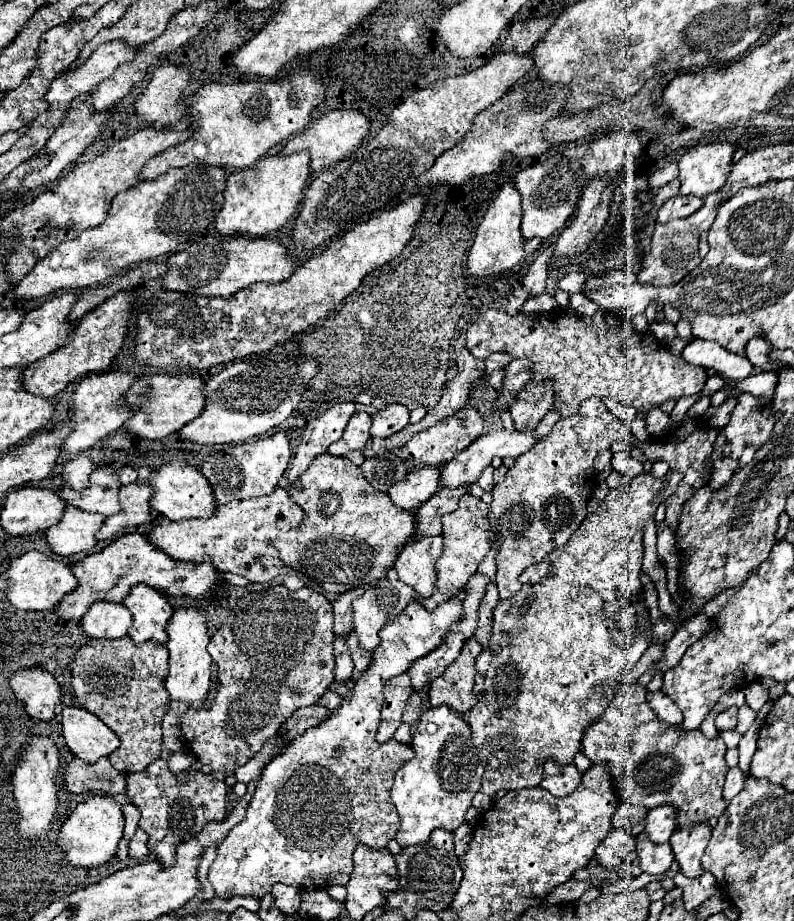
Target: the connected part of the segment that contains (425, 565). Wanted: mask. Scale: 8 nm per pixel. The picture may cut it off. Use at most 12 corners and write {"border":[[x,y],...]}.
{"border":[[442,537],[404,545],[394,571],[420,597],[436,589]]}

